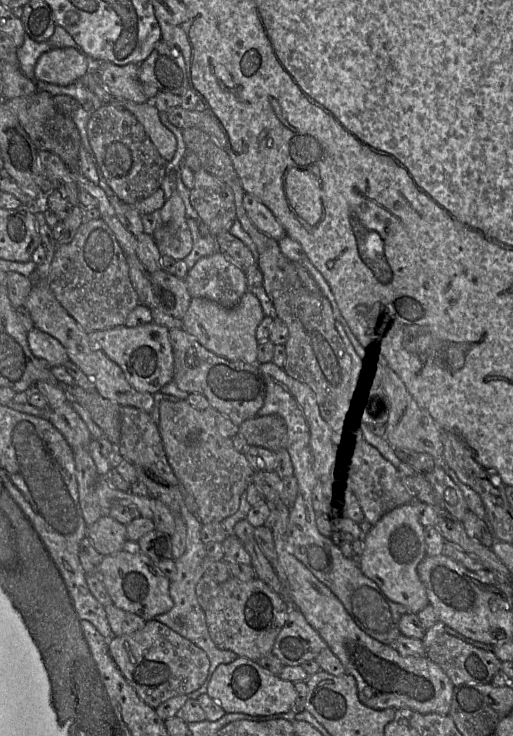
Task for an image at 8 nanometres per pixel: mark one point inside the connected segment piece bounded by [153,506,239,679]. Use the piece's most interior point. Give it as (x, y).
(187, 618)

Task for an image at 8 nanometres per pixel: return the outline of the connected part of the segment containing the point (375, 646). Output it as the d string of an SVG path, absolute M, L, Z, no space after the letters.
M280 500L270 505L278 512L278 519L271 530L278 554L275 572L293 606L327 643L345 667L346 674L355 678L360 701L375 710L410 709L422 714L449 715L455 685L445 672L426 655L402 656L393 646L363 632L333 592L287 549L290 508Z

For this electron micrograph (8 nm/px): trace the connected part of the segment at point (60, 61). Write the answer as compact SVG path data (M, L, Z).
M73 47L52 48L43 53L34 68L34 80L68 86L91 70L91 59Z

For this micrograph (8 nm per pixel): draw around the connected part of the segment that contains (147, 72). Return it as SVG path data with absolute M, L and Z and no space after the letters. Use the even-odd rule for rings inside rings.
M162 40L138 66L140 82L153 85L160 92L180 96L191 87L183 55L176 47Z

